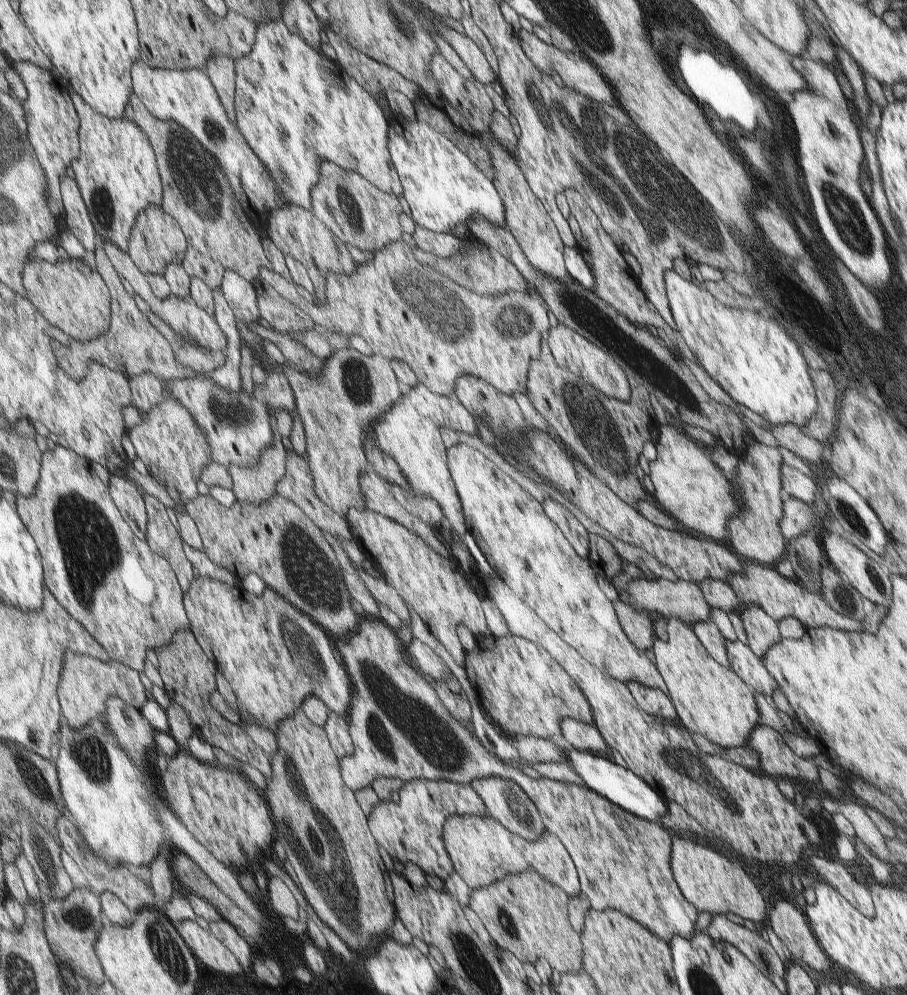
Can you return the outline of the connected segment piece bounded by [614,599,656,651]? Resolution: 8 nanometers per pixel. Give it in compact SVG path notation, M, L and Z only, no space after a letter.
M620 599L616 600L614 605L627 637L641 651L650 650L656 639L654 632L655 619L648 616L648 612L638 612L630 604L622 604Z

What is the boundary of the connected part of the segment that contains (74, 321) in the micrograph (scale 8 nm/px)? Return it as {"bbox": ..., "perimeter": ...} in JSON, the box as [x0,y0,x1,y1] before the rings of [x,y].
{"bbox":[24,258,114,342],"perimeter":[[[42,258],[28,261],[24,282],[27,298],[52,322],[69,336],[82,342],[108,334],[114,318],[112,290],[101,272],[84,261],[70,259],[52,264]]]}

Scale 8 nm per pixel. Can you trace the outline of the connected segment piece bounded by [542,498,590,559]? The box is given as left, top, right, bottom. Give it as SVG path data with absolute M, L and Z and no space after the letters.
M547 498L542 502L544 510L547 512L548 518L560 528L566 540L576 550L576 554L580 558L589 558L589 528L585 528L578 518L566 506Z

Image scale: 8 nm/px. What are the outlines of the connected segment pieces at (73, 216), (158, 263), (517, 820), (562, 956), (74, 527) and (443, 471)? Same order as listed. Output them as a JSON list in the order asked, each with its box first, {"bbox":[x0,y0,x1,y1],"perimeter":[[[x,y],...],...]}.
[{"bbox":[62,176,100,255],"perimeter":[[[62,176],[62,200],[66,206],[64,227],[81,241],[90,255],[93,255],[96,248],[99,248],[100,234],[96,230],[95,219],[88,210],[88,204],[84,200],[84,194],[82,194],[77,178]]]},{"bbox":[129,206,190,276],"perimeter":[[[150,206],[148,210],[140,214],[138,224],[136,224],[136,228],[133,228],[129,253],[144,274],[166,276],[168,266],[170,264],[184,264],[188,252],[190,252],[190,244],[185,230],[164,207]]]},{"bbox":[471,777,543,842],"perimeter":[[[498,777],[476,778],[471,785],[476,794],[483,798],[486,815],[491,816],[514,834],[527,839],[528,842],[543,836],[543,832],[536,834],[534,818],[524,804],[508,804],[508,798],[504,792],[510,786],[508,780]]]},{"bbox":[468,868,582,974],"perimeter":[[[532,868],[518,874],[508,874],[507,878],[495,882],[488,888],[472,890],[470,902],[468,902],[487,928],[499,950],[512,952],[522,963],[533,963],[538,958],[545,958],[560,974],[576,974],[582,967],[582,941],[581,935],[570,924],[568,903],[569,896],[562,888],[558,888],[554,882],[544,880],[542,874]]]},{"bbox":[17,445,191,672],"perimeter":[[[57,445],[43,458],[42,480],[34,496],[17,496],[17,506],[24,522],[30,527],[44,556],[47,588],[108,650],[110,658],[146,672],[148,649],[170,648],[180,630],[191,630],[190,618],[184,607],[184,592],[178,574],[170,561],[160,556],[149,541],[136,536],[136,532],[116,501],[111,487],[96,474],[88,458],[72,447]]]},{"bbox":[372,382,480,536],"perimeter":[[[419,382],[410,392],[401,394],[400,400],[390,408],[390,412],[384,412],[380,420],[375,422],[372,436],[378,448],[394,458],[394,462],[400,466],[402,474],[410,482],[410,488],[420,497],[430,496],[435,500],[443,512],[445,524],[449,524],[452,530],[462,536],[469,531],[450,466],[446,464],[446,448],[438,430],[442,424],[455,432],[480,435],[478,423],[467,407],[451,397],[436,394]]]}]

